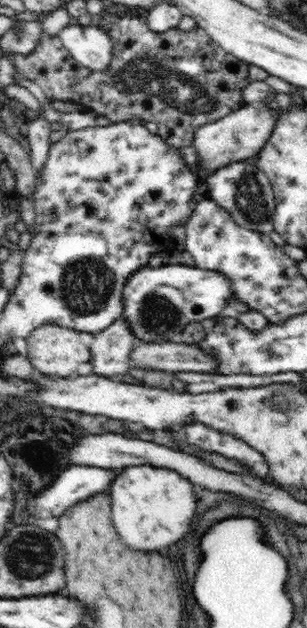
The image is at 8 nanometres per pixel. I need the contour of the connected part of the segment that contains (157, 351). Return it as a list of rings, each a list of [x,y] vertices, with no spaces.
[[[140,341],[131,351],[132,367],[163,370],[165,372],[217,372],[217,361],[213,355],[195,347],[195,344],[149,343]]]

